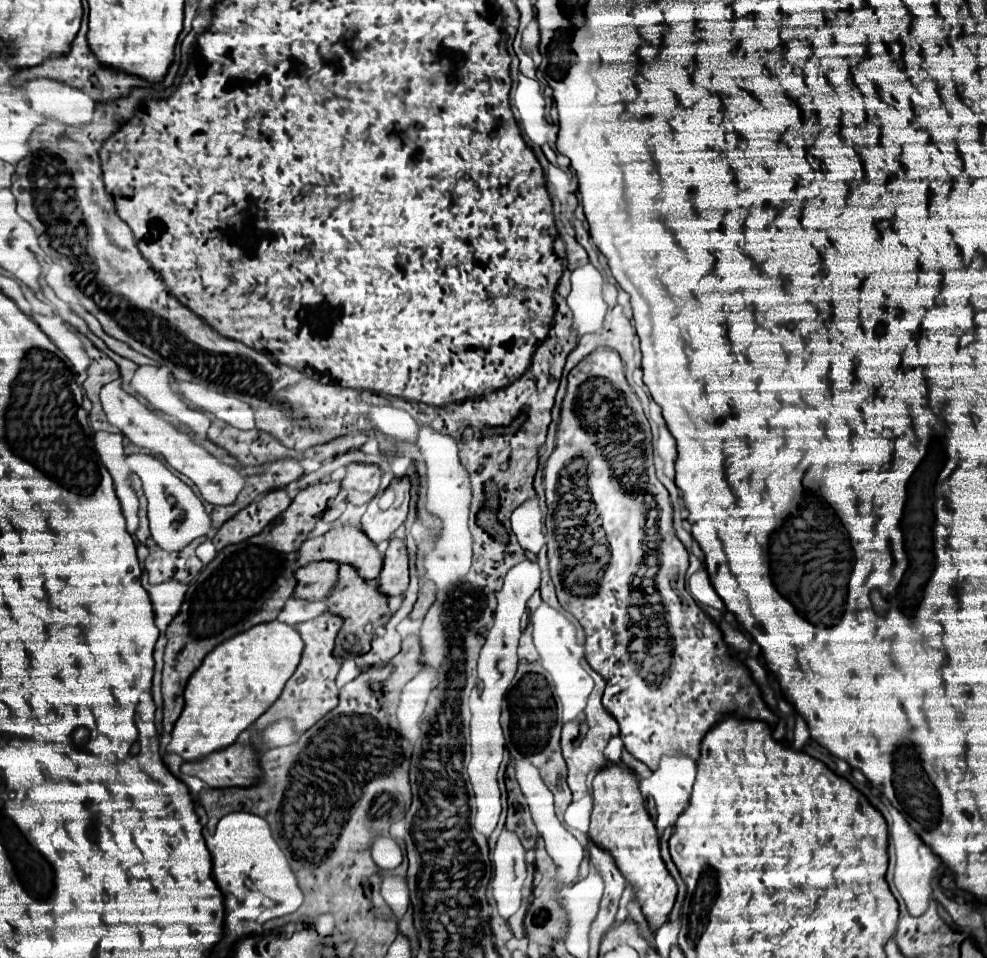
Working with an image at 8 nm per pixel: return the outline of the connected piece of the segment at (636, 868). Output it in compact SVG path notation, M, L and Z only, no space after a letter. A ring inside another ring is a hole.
M607 762L607 766L603 766L593 778L593 812L589 838L611 852L625 880L633 884L635 898L639 900L643 914L649 920L649 926L657 930L669 918L677 896L677 884L671 878L665 862L661 860L657 826L647 812L637 776L625 764Z

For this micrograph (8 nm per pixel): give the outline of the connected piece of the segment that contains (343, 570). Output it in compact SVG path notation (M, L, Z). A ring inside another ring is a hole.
M343 564L339 568L339 582L333 588L333 592L327 596L327 610L333 614L339 614L345 620L343 628L339 630L339 636L337 636L335 656L365 654L375 636L375 628L385 626L391 618L387 594L379 592L379 586L375 582L361 580L359 572L355 572L355 568L351 568L349 564Z

